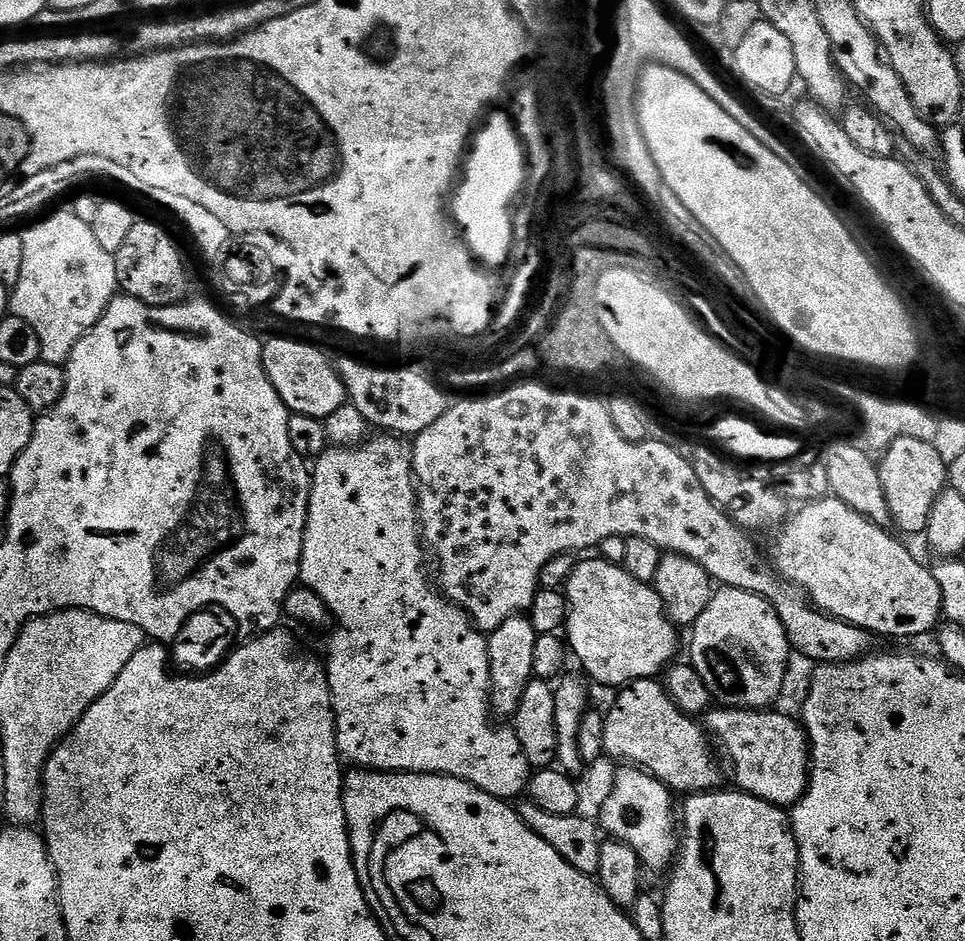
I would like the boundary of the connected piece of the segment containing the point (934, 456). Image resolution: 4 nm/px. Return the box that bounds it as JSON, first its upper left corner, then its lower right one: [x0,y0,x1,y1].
[879,436,948,534]

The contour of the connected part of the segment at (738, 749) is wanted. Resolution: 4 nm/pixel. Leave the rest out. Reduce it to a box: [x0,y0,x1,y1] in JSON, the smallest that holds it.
[702,706,810,810]

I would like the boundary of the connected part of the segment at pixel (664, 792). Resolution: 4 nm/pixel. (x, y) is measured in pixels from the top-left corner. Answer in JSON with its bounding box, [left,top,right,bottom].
[599,767,678,869]

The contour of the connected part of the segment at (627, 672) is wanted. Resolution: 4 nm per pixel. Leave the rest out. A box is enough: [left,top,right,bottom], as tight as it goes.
[566,559,677,690]

